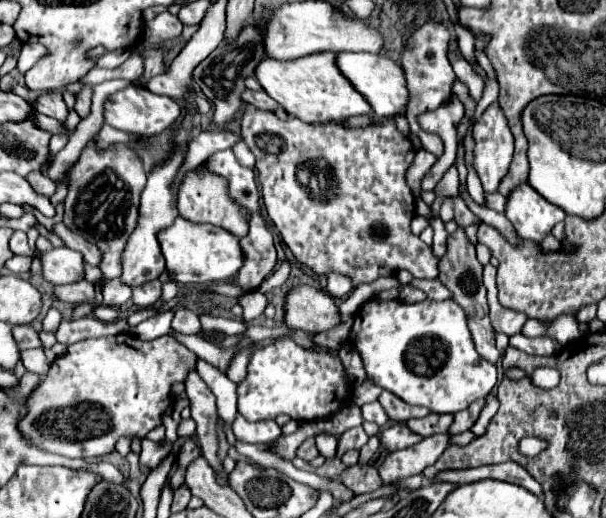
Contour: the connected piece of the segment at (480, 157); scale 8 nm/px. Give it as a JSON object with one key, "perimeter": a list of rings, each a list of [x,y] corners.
{"perimeter":[[[493,102],[483,114],[481,118],[475,122],[473,126],[473,140],[475,140],[475,148],[473,148],[473,168],[483,184],[485,192],[497,192],[501,180],[505,178],[505,174],[509,172],[509,164],[511,164],[511,156],[513,156],[513,136],[511,130],[507,126],[507,120],[499,108],[497,102]]]}

